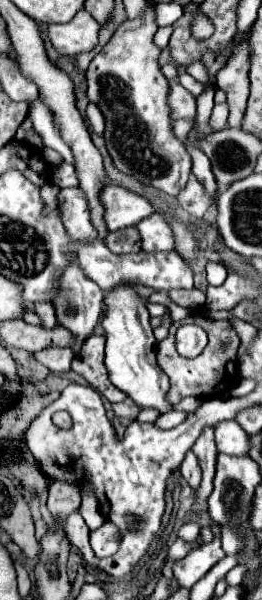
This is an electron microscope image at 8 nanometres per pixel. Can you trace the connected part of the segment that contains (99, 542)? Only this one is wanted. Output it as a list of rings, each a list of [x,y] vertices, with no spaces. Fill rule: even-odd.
[[[105,521],[99,529],[89,533],[89,543],[91,543],[91,549],[95,551],[97,557],[113,555],[117,551],[117,547],[119,547],[117,527],[113,527],[113,523]]]

